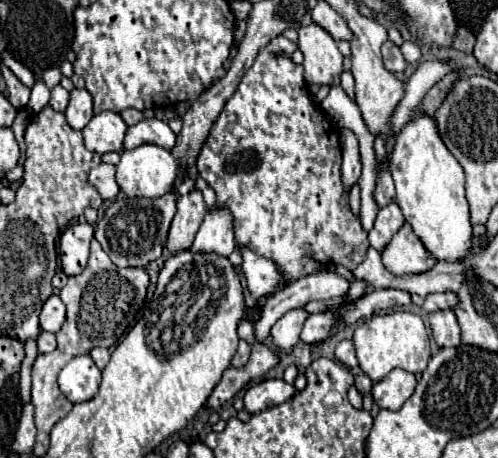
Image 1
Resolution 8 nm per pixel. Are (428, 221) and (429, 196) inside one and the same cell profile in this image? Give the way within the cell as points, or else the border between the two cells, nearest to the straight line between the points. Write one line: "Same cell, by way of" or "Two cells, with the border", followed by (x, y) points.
Same cell, by way of (431, 209)

